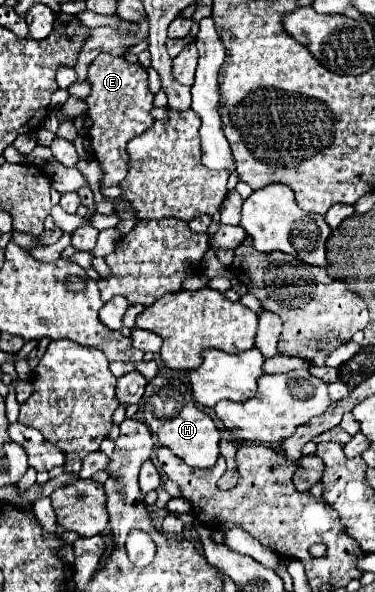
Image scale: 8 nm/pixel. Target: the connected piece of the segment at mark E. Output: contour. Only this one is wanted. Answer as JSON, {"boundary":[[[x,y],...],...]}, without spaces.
{"boundary":[[[103,53],[91,63],[87,79],[91,83],[91,95],[85,103],[89,105],[87,115],[93,119],[93,127],[87,133],[93,143],[93,155],[105,171],[101,185],[119,185],[127,173],[127,143],[153,125],[153,117],[149,117],[153,93],[147,89],[147,71],[139,63],[133,65],[123,57]]]}

